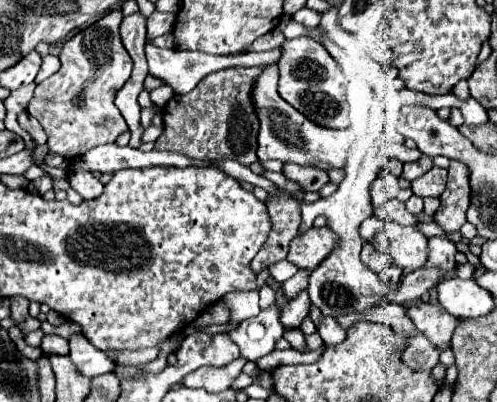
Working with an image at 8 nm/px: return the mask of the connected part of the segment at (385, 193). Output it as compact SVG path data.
M393 174L375 178L373 184L371 184L371 202L373 202L373 208L385 204L387 200L395 198L397 194L399 194L399 180Z

